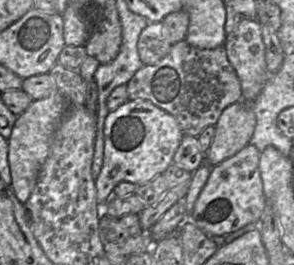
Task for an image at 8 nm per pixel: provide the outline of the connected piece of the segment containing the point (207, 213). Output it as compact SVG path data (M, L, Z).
M251 143L232 157L212 168L187 220L207 236L229 235L249 224L258 223L266 206L259 163L261 152Z

